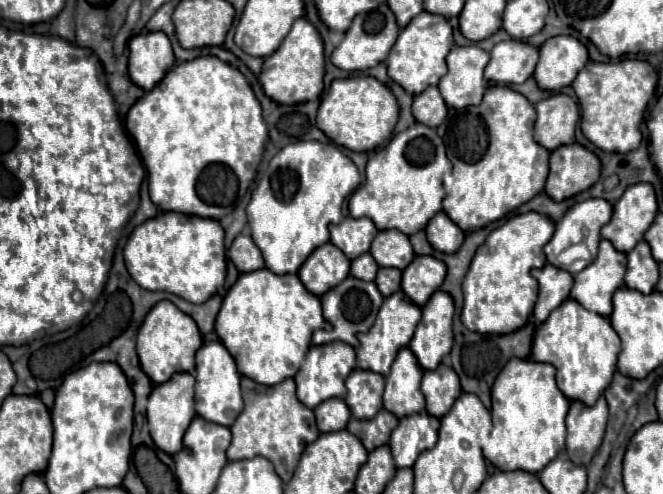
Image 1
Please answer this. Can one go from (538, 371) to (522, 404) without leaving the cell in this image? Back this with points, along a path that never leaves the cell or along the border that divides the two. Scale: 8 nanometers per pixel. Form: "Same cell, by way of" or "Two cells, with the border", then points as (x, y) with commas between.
Same cell, by way of (523, 401)

